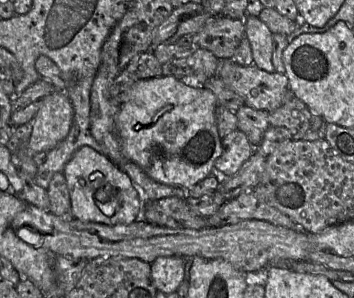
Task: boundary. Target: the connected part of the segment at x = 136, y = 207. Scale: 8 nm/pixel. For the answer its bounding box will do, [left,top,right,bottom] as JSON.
[64,148,145,226]

